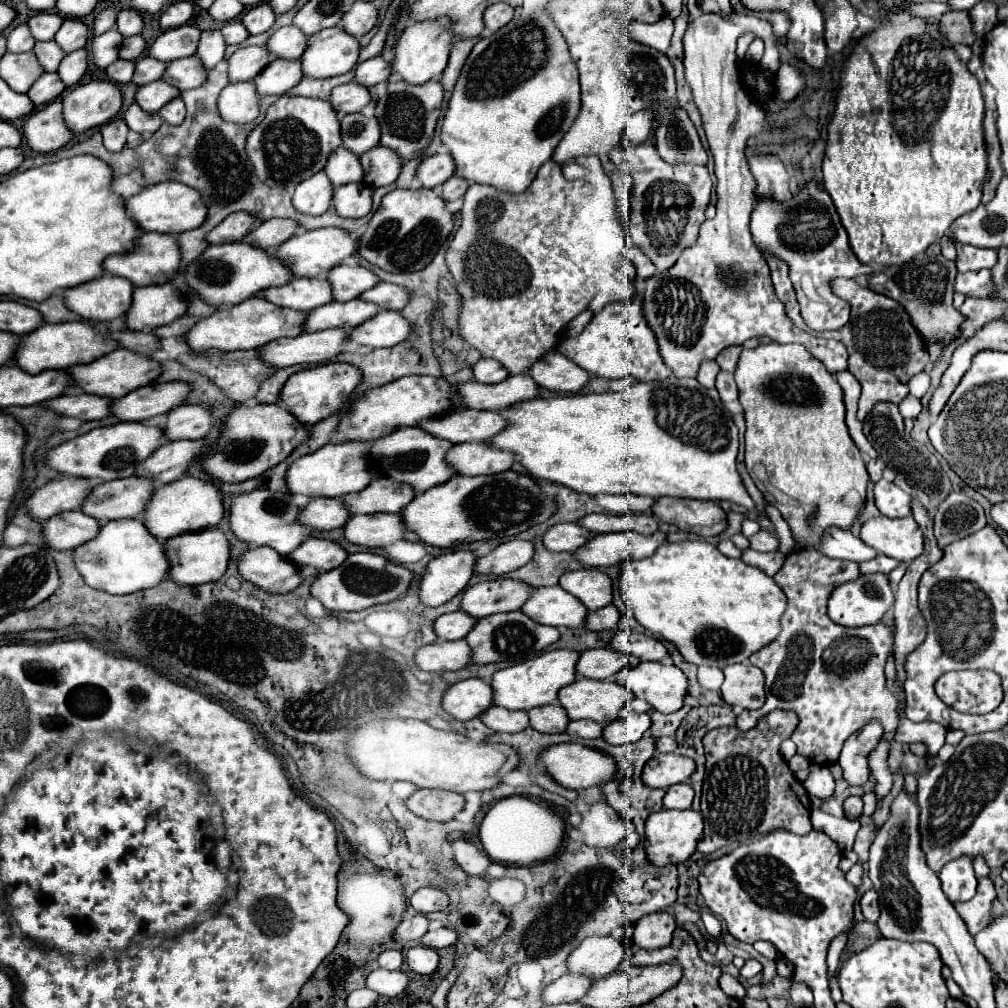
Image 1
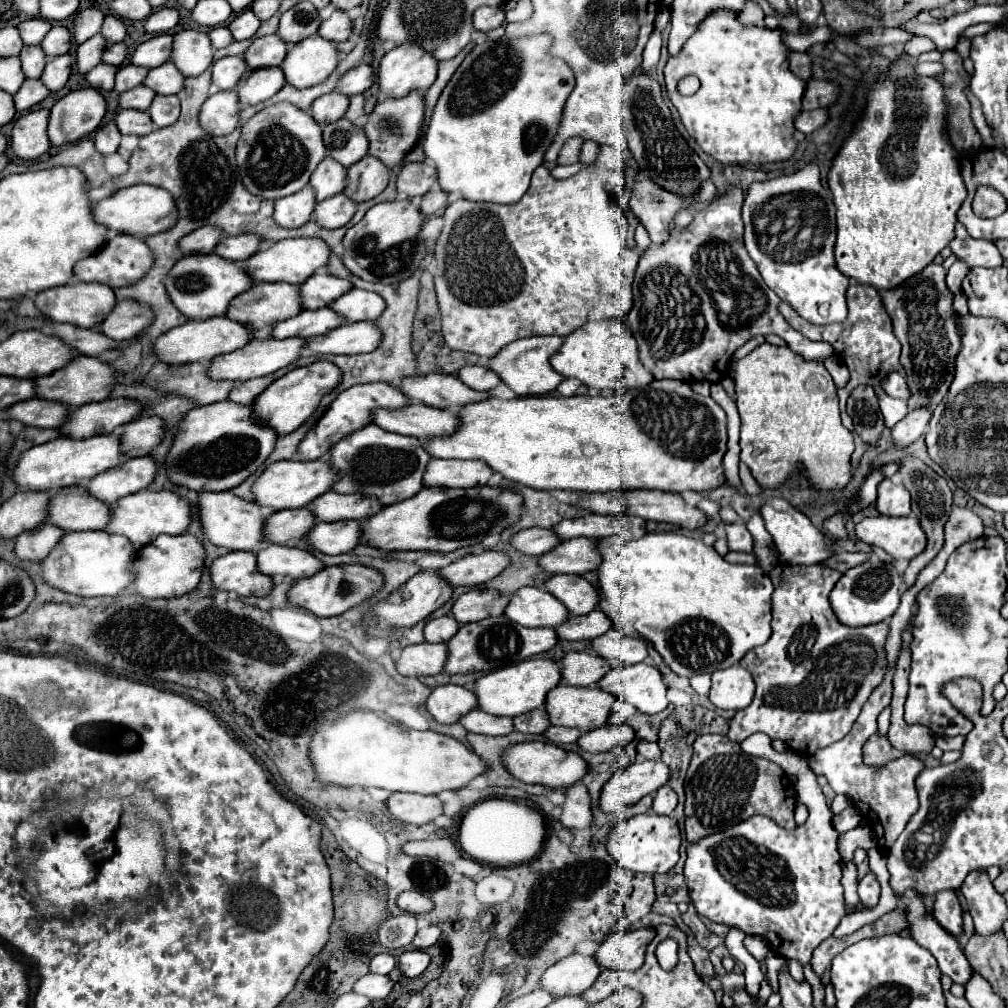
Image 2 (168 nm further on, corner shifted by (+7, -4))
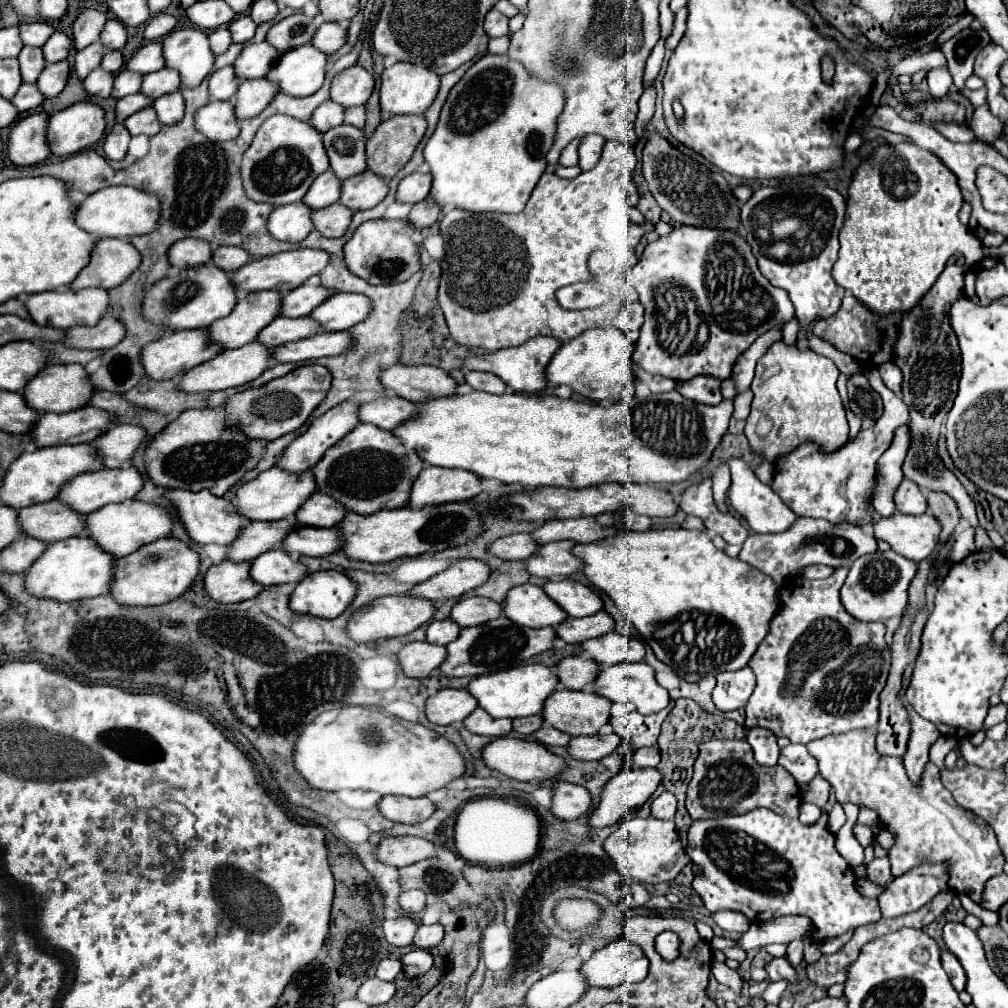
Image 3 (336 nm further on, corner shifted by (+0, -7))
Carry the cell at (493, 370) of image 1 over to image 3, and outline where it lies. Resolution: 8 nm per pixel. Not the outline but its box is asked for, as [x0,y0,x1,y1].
[465,372,507,394]

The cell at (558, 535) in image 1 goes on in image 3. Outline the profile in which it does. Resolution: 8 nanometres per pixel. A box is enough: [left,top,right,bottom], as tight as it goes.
[489,534,539,560]

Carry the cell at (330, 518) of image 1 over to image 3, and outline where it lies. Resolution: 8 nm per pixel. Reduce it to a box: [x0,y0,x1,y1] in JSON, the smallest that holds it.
[229,520,297,560]

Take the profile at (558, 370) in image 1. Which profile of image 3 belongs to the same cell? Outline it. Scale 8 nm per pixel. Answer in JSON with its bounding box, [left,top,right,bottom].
[465,336,561,394]

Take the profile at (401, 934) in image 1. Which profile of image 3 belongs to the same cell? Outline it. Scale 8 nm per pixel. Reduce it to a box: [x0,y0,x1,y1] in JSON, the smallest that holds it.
[383,916,419,946]

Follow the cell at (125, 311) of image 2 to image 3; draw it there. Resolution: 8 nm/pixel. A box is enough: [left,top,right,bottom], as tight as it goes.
[69,314,125,350]

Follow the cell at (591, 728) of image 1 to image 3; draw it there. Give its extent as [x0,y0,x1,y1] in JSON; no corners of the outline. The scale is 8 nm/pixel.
[535,726,571,746]

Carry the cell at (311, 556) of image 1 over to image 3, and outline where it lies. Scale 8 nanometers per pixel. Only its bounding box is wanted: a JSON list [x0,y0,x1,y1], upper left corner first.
[251,548,309,586]

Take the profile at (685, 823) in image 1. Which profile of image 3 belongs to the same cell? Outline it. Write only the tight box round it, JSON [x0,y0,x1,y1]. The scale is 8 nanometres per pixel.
[605,818,691,884]

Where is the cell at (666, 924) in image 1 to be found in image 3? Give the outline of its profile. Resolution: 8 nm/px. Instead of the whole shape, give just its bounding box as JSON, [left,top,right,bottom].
[583,938,649,986]

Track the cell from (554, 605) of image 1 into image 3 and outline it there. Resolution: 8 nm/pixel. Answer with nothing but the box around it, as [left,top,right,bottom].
[505,584,567,628]

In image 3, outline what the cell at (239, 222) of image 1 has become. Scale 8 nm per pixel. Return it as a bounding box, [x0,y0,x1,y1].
[167,238,213,270]

